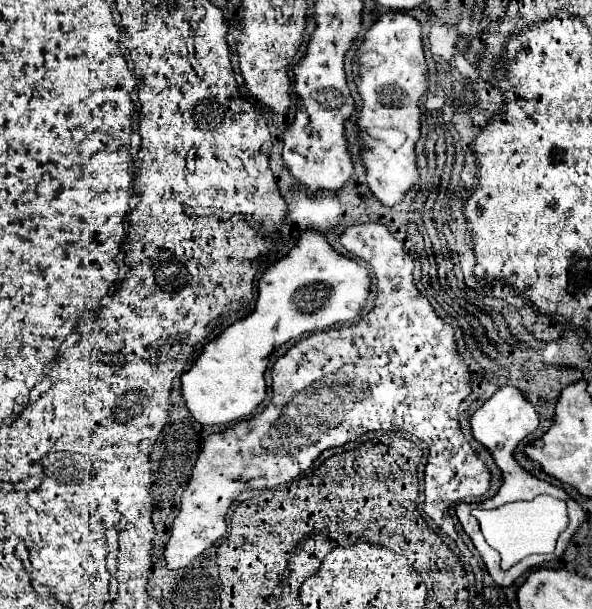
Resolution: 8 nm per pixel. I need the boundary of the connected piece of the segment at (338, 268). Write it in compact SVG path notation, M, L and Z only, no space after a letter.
M301 231L297 245L259 279L255 311L209 341L195 365L181 375L183 399L195 421L223 425L251 415L267 395L265 369L269 355L303 333L353 321L365 307L369 287L371 277L363 265L337 253L319 231Z

